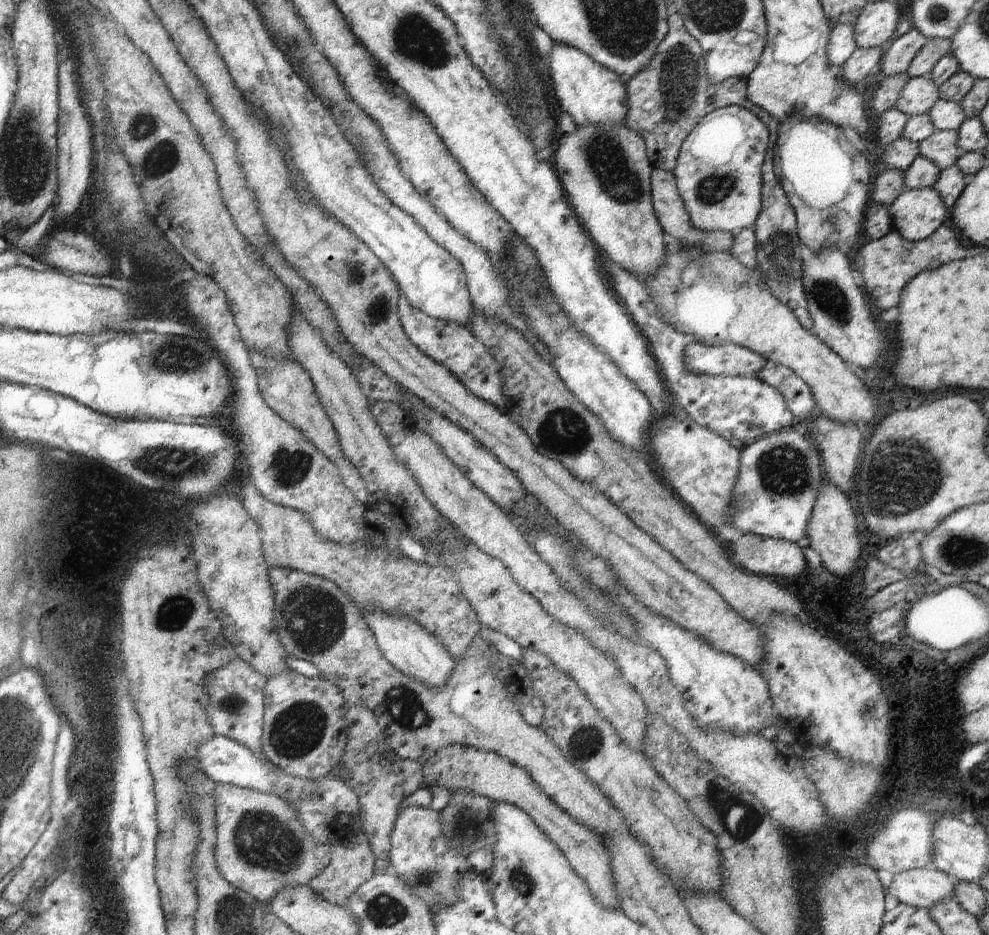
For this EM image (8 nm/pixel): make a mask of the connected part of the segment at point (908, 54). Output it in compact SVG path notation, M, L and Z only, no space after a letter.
M912 27L902 37L894 40L882 55L879 71L884 76L906 73L918 51L929 41L918 29Z

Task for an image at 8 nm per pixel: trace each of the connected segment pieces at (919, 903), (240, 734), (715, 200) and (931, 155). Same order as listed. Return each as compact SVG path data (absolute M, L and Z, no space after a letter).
M931 865L896 873L886 892L898 898L900 903L929 912L932 905L954 896L956 881L956 877L937 871Z
M240 657L232 659L225 667L210 676L209 721L216 735L234 739L264 759L261 736L263 733L264 697L267 678L256 672Z
M730 105L715 109L694 127L682 143L675 169L677 189L691 225L698 230L730 231L736 233L755 223L762 206L762 165L770 143L764 123L748 109Z
M935 130L918 143L920 156L934 162L941 169L951 167L965 152L957 144L957 132Z

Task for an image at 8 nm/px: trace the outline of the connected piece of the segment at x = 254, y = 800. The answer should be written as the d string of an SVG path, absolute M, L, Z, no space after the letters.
M217 783L212 796L216 809L217 841L215 861L222 876L237 889L246 891L260 902L271 900L286 887L307 885L318 876L331 861L333 840L318 844L303 829L297 812L275 794L264 794L254 789L242 788L230 783Z

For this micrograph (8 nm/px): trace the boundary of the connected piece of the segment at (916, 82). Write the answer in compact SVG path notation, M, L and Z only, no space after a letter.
M928 76L912 77L904 85L894 108L907 115L927 113L939 99L939 87Z

